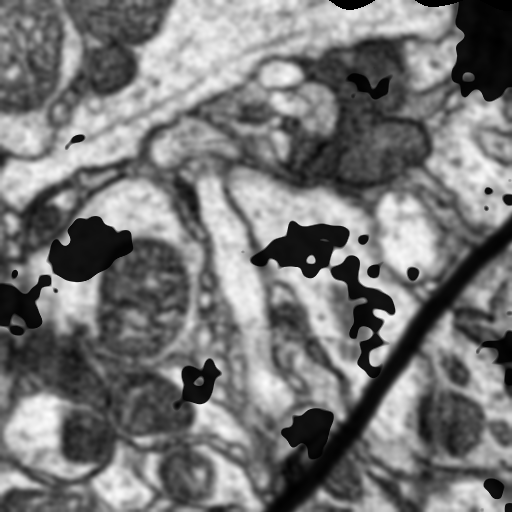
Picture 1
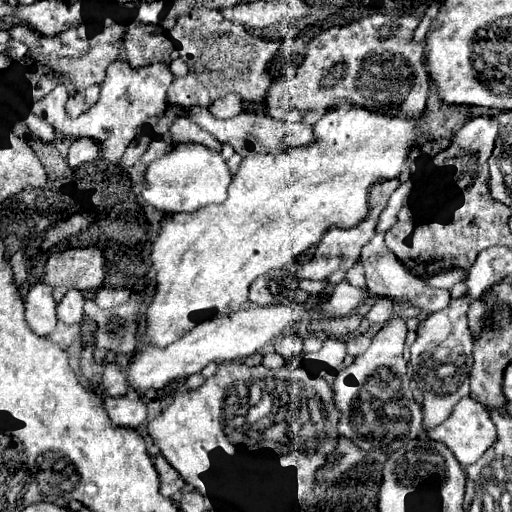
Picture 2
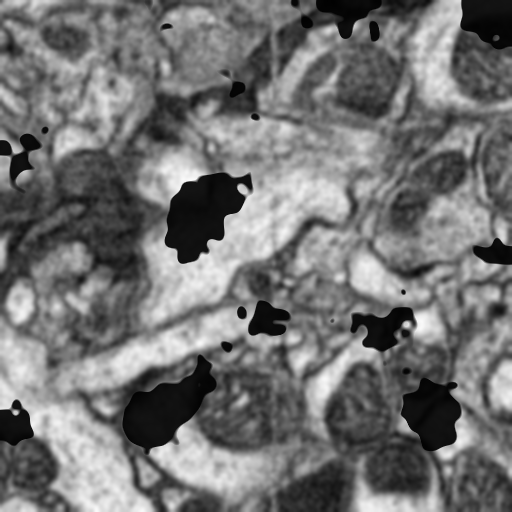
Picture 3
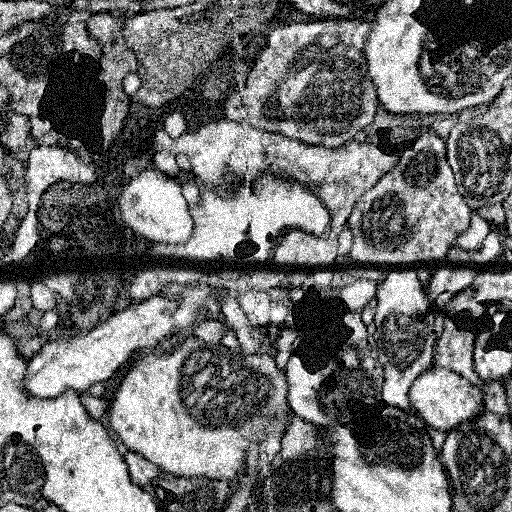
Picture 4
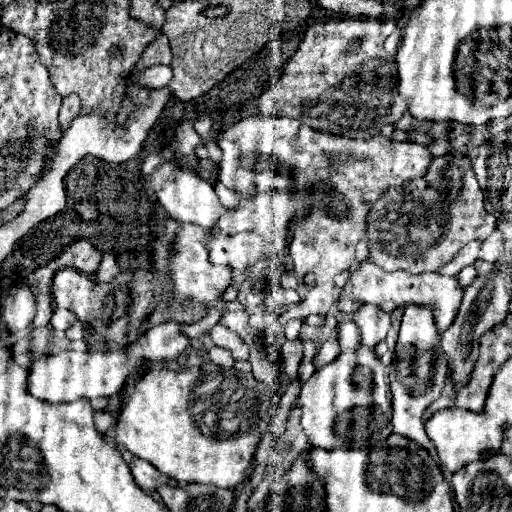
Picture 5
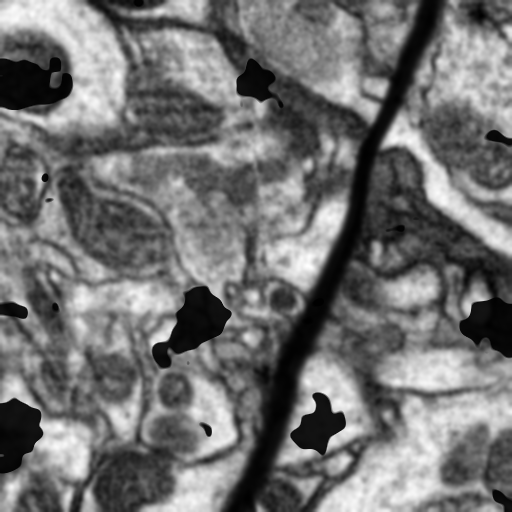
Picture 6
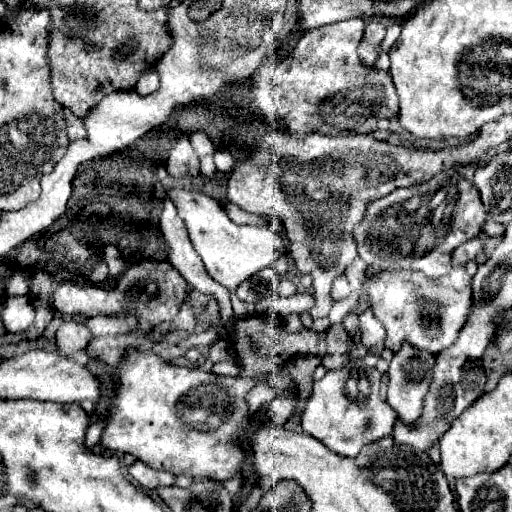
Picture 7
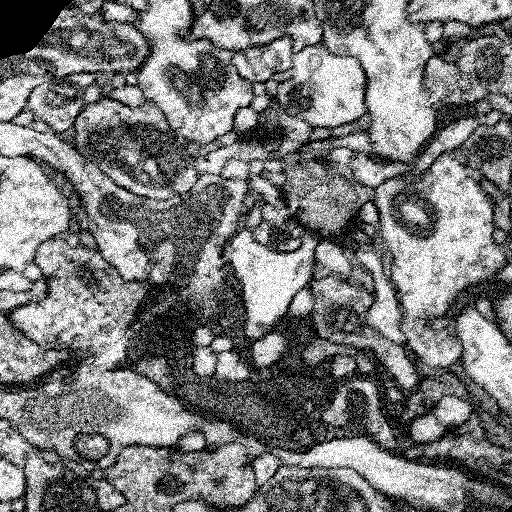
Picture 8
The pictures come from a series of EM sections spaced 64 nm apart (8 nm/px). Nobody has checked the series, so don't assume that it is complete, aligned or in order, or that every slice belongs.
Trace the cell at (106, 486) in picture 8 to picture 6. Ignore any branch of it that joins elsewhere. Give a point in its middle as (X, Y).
(380, 9)

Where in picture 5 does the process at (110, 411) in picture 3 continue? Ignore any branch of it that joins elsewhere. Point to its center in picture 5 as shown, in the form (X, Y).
(103, 420)

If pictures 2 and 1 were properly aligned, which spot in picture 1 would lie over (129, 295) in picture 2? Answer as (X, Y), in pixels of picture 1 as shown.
(285, 163)

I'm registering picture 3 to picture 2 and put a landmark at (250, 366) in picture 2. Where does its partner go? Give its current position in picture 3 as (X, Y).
(230, 360)

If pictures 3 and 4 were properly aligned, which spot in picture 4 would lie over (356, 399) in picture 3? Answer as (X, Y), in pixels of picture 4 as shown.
(343, 374)

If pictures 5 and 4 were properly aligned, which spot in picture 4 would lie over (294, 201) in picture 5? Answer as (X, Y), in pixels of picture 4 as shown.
(270, 214)

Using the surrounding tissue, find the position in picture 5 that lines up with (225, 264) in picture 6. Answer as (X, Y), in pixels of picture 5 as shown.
(312, 254)

